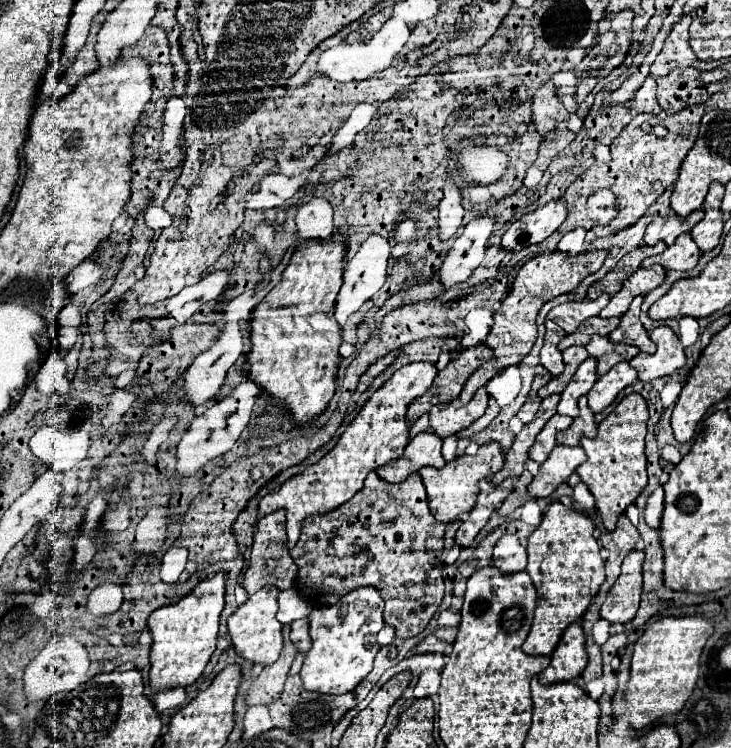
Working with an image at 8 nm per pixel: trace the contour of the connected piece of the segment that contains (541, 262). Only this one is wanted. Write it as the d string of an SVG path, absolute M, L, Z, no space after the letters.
M556 250L552 254L540 254L534 260L526 262L520 268L518 276L516 276L516 280L512 284L510 294L502 300L500 308L494 312L494 324L492 324L488 340L486 340L486 346L492 348L494 354L486 364L482 364L466 380L466 386L462 388L458 400L462 404L468 404L472 400L474 392L478 388L482 388L488 380L492 380L500 370L504 370L504 368L508 368L512 364L520 364L522 358L530 352L530 348L536 342L536 314L542 308L542 304L546 304L548 300L552 300L552 298L556 298L560 294L572 292L588 274L594 274L594 272L600 270L606 256L608 254L604 250L584 252L580 256L568 256L568 254L562 254L562 252Z

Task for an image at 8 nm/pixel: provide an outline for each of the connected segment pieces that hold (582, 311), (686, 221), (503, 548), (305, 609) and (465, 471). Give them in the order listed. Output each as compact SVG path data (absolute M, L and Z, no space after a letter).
M604 294L600 296L598 300L580 300L580 302L566 302L566 304L560 304L556 308L552 308L548 312L548 320L556 322L566 334L572 334L576 332L576 328L586 320L586 318L592 318L592 316L598 316L598 312L608 304L610 296Z
M698 210L686 218L682 216L670 216L670 218L656 218L654 222L650 222L650 226L646 228L646 236L644 242L646 246L654 246L658 240L664 240L668 246L684 232L690 232L700 220L704 218L704 212Z
M502 536L494 546L494 566L506 574L522 572L526 568L526 548L516 536Z
M296 588L280 592L276 618L282 624L292 624L298 618L306 618L310 614L310 610L313 610L312 604Z
M496 442L484 444L478 448L478 454L474 456L458 456L452 462L448 462L444 468L422 468L418 474L422 476L422 482L426 486L428 492L428 504L432 510L432 516L438 522L454 522L458 520L460 514L466 514L472 510L474 502L476 502L476 494L478 494L478 482L484 478L490 478L492 474L496 474L498 470L502 470L504 466L504 454L502 450L496 446Z

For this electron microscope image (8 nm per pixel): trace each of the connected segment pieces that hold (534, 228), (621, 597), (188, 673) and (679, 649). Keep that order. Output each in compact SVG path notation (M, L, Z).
M552 200L534 212L524 214L520 220L516 220L510 230L502 236L502 248L518 252L526 246L544 242L552 232L560 228L560 224L566 220L568 208L564 200Z
M632 550L622 564L622 574L610 588L602 608L600 616L608 622L620 622L626 624L636 616L638 604L640 604L640 592L642 592L642 564L644 564L644 552Z
M216 574L214 578L202 580L188 596L178 604L158 608L148 618L148 630L152 634L150 648L150 690L158 692L164 688L190 686L204 672L218 638L220 612L224 608L224 584L226 576Z
M700 616L662 618L646 628L634 644L630 682L626 690L626 716L634 730L640 730L660 716L676 714L690 698L700 668L700 654L714 628Z

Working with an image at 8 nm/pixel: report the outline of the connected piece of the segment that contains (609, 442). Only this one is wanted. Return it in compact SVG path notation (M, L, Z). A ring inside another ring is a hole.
M628 394L616 410L600 422L596 438L582 438L582 448L588 456L584 464L578 466L578 476L590 488L596 510L604 520L608 532L616 528L618 516L624 514L626 506L630 506L640 492L644 490L648 476L646 476L646 454L644 454L644 436L646 436L646 422L648 422L648 406L640 394Z

